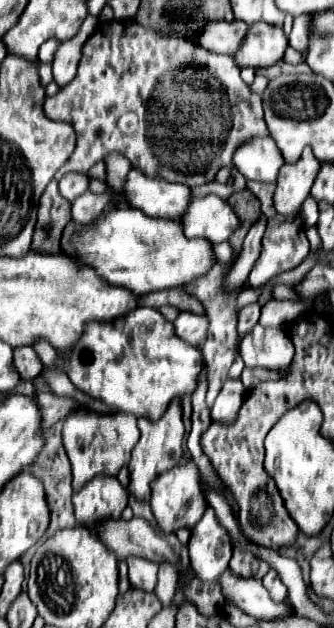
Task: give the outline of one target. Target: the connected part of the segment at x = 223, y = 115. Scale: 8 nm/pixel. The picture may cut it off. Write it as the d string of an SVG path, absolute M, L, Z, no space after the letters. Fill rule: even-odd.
M112 19L112 21L100 21L100 23L96 25L96 31L92 33L92 37L88 37L88 41L86 41L84 47L82 47L82 59L80 59L80 63L78 63L78 73L76 73L76 77L74 77L68 85L60 87L60 91L58 91L54 97L46 97L46 103L44 103L44 109L46 109L48 117L52 117L54 121L68 121L68 123L74 127L74 131L76 131L76 149L74 149L74 153L70 155L70 161L64 163L64 167L54 175L54 179L52 179L50 185L46 187L44 195L40 197L38 223L36 223L36 231L34 231L34 239L32 239L32 251L34 251L34 253L58 253L58 243L60 243L58 239L60 239L60 235L56 235L56 231L62 231L62 229L66 227L66 223L72 219L70 201L66 201L66 199L60 195L60 191L58 191L58 181L60 181L60 177L62 177L64 173L68 173L68 171L82 171L82 173L88 173L90 167L99 162L100 159L104 159L106 155L110 155L110 153L120 153L120 155L124 155L124 157L132 163L134 169L140 169L140 171L146 173L148 177L162 177L162 179L172 181L172 183L184 183L184 185L196 187L196 185L202 185L202 183L206 183L206 181L212 181L214 175L216 175L216 171L218 171L220 167L232 165L232 157L234 157L236 149L238 149L244 141L250 141L250 139L254 139L254 137L270 137L268 125L266 125L266 121L264 121L262 97L260 97L258 93L250 91L250 87L242 81L242 77L240 77L240 67L234 63L234 59L228 57L228 55L222 55L222 69L220 69L222 75L220 75L220 77L214 75L214 71L218 71L218 69L208 67L208 63L210 63L210 61L208 61L206 51L200 49L196 43L184 41L184 39L160 37L158 31L144 29L142 25L138 25L138 23L132 21L132 19L122 19L122 21ZM128 111L132 111L134 115L138 115L138 127L132 129L132 131L128 131L128 133L124 133L124 131L118 127L118 121L120 121L120 117L122 117L124 113L128 113ZM228 113L230 113L230 129L228 129L228 135L226 135L226 119L228 119Z

